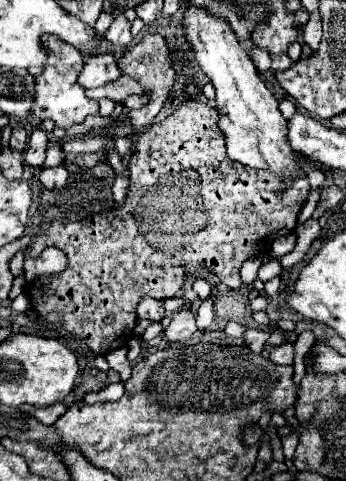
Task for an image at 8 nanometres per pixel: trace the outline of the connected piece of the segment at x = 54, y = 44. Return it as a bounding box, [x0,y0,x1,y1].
[34,38,96,130]

